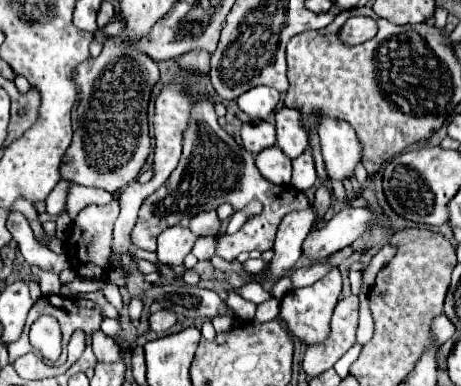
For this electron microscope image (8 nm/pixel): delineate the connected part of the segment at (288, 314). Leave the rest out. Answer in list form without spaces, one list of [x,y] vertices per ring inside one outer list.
[[[331,269],[323,279],[319,279],[311,287],[289,291],[281,299],[281,319],[287,323],[289,331],[297,335],[301,341],[305,341],[307,345],[323,341],[329,335],[329,321],[339,301],[339,295],[341,295],[341,273],[339,269]]]

